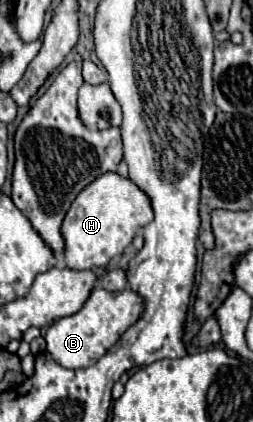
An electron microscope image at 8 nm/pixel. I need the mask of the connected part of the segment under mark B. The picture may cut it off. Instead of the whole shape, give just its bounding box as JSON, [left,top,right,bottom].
[46,287,144,369]

